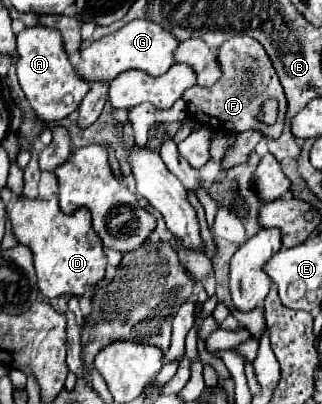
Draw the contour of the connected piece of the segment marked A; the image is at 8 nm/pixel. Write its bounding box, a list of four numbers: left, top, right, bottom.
[17,26,89,122]

